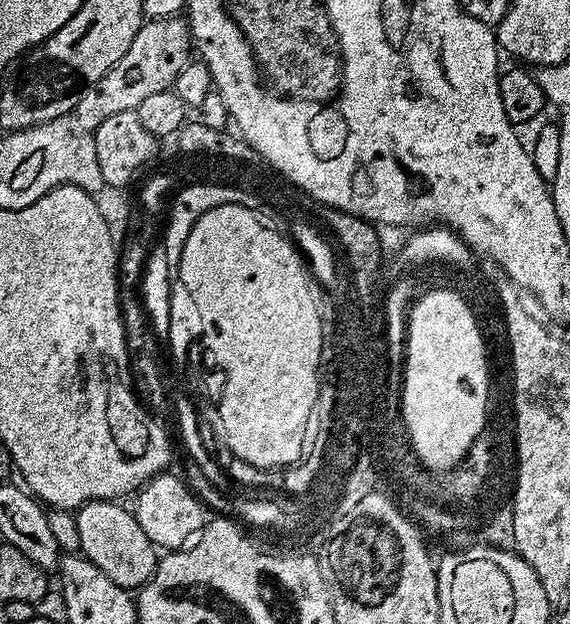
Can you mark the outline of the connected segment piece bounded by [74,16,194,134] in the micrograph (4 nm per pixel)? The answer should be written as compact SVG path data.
M171 16L161 20L148 20L134 34L130 50L118 58L116 65L98 83L89 84L74 109L74 124L81 133L92 134L106 118L119 112L135 110L147 96L158 94L175 85L179 72L189 64L194 52L192 30L187 19Z

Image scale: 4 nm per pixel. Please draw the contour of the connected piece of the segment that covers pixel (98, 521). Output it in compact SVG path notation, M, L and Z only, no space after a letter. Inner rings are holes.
M92 500L75 513L80 552L118 586L139 590L156 572L158 549L146 538L135 515L115 500Z

